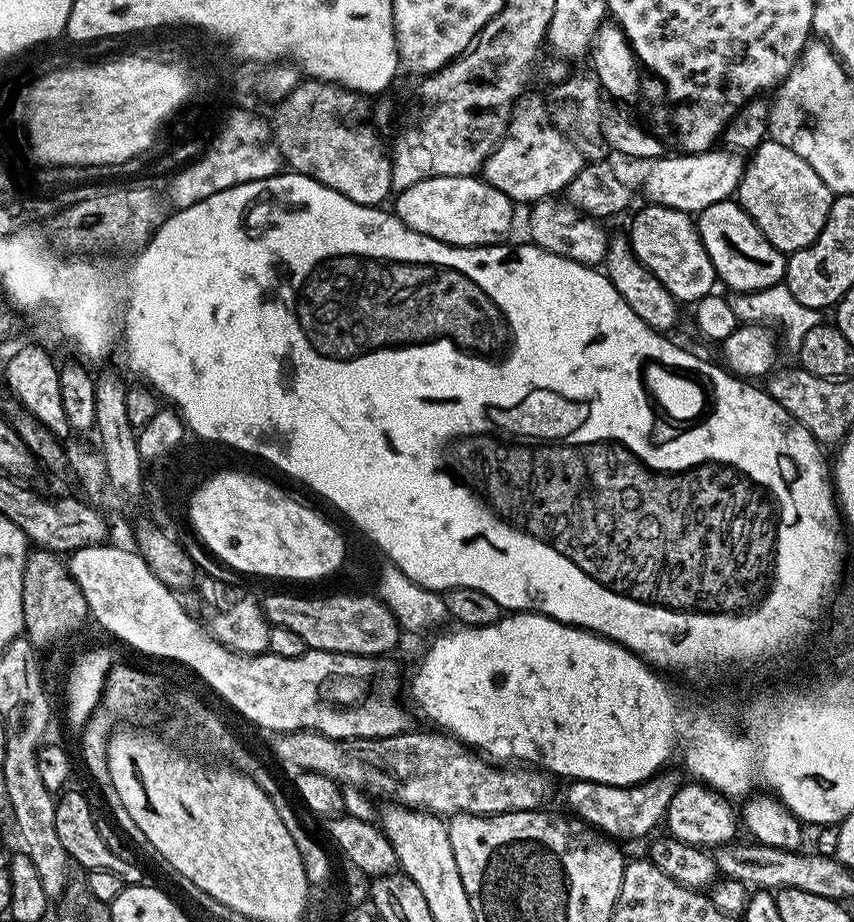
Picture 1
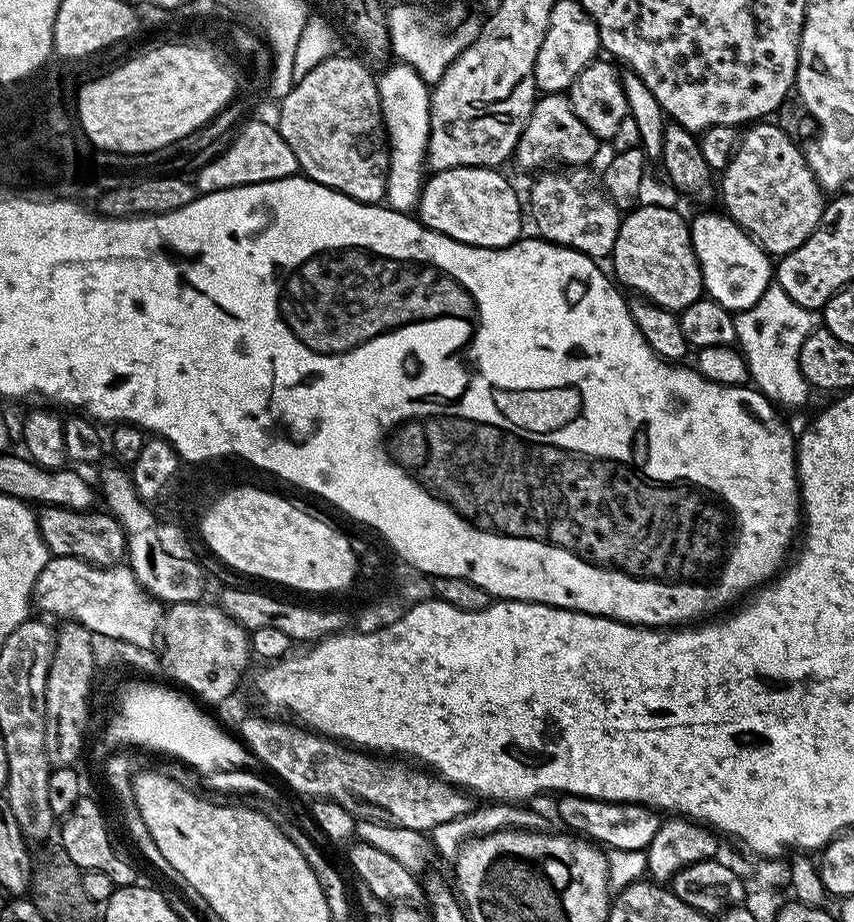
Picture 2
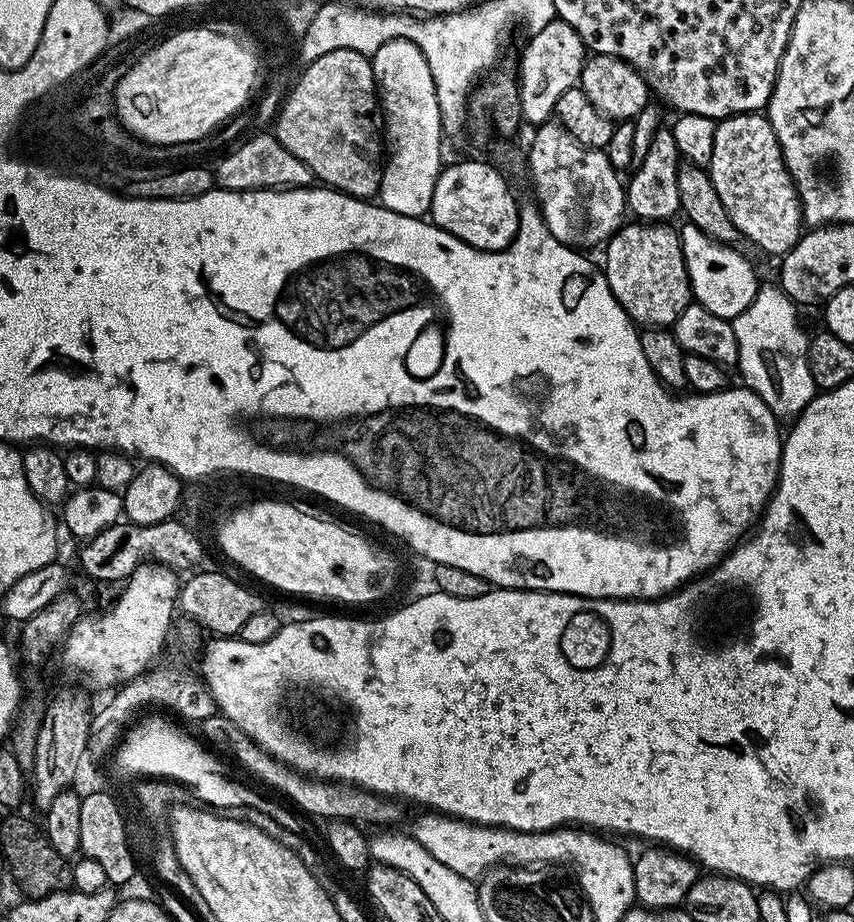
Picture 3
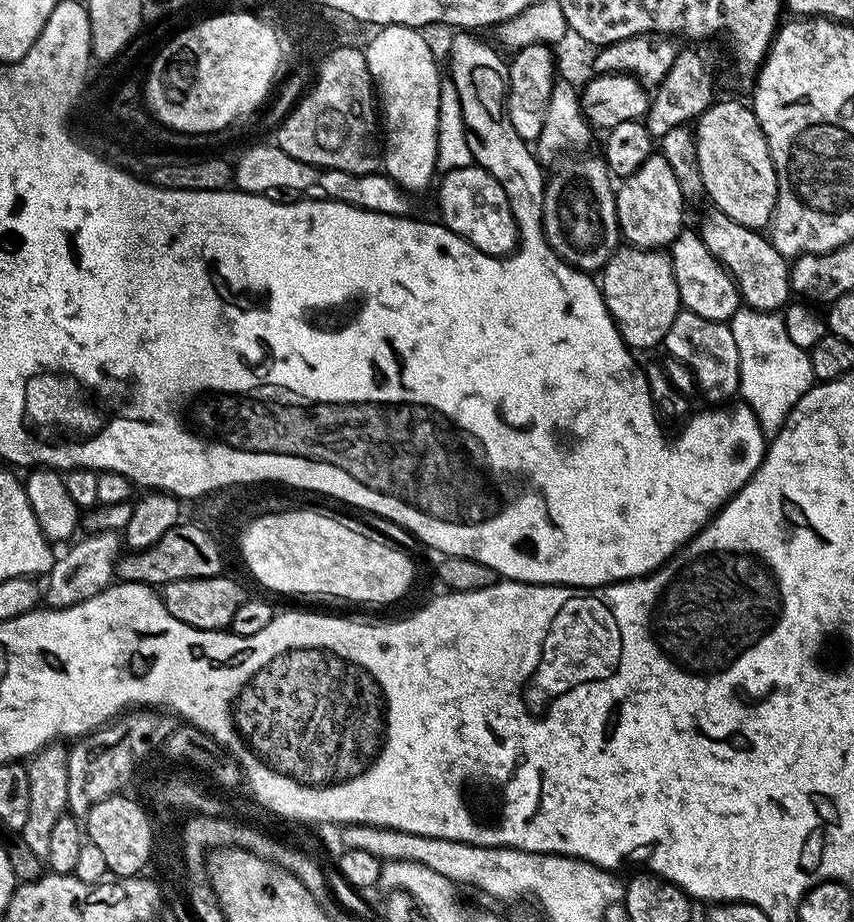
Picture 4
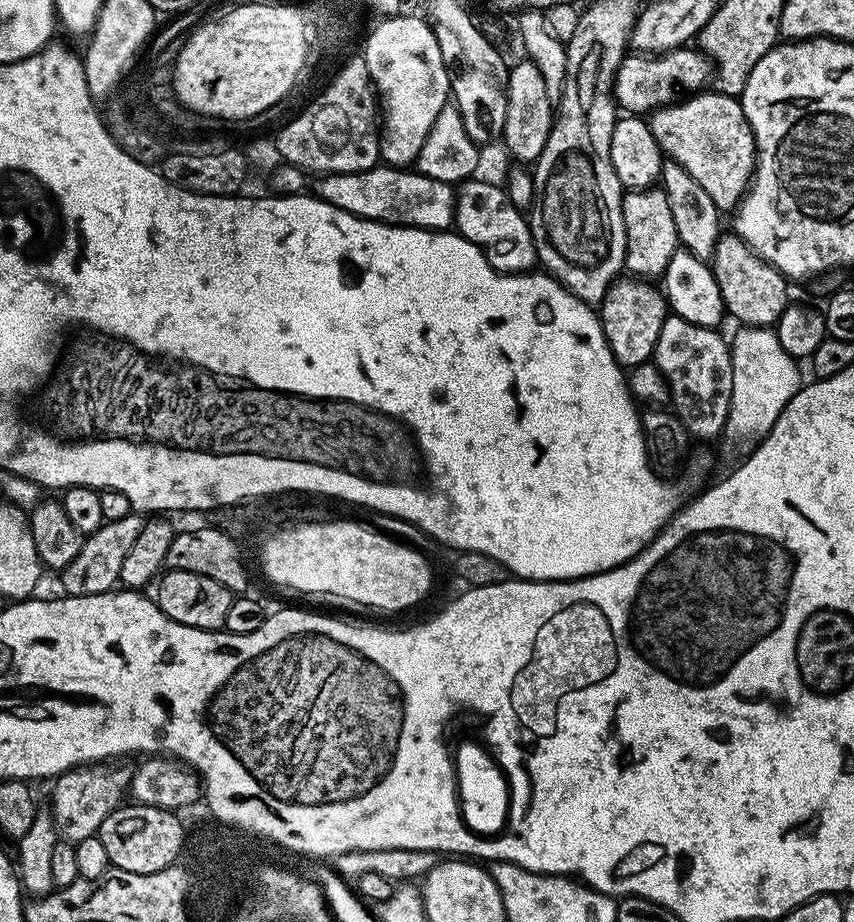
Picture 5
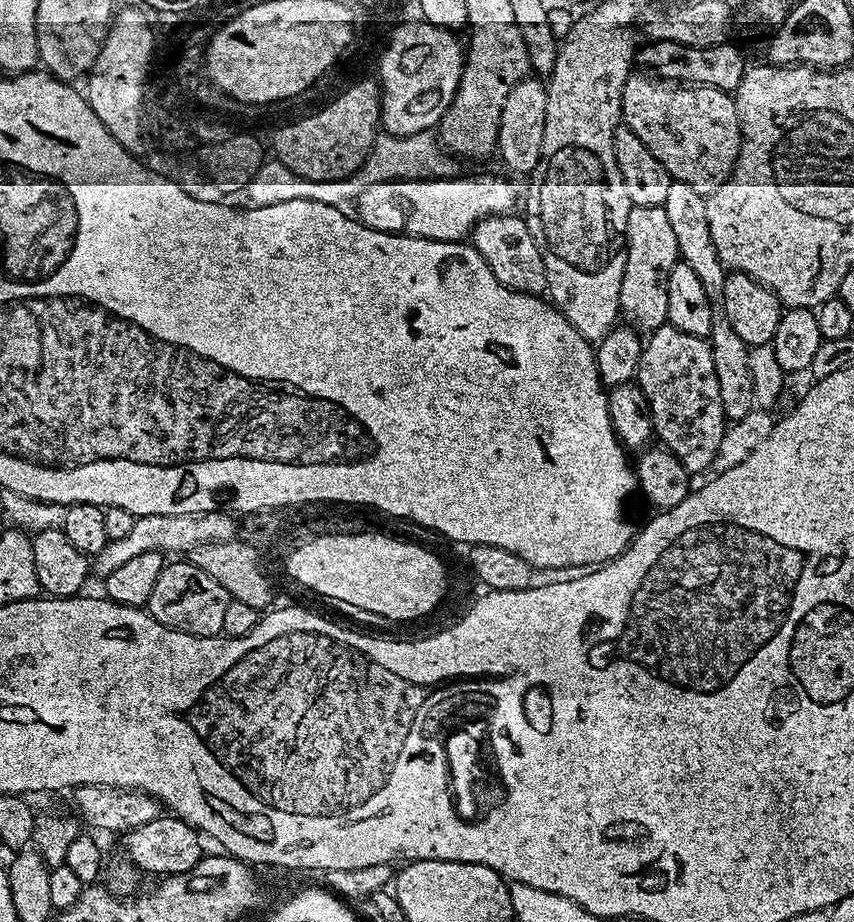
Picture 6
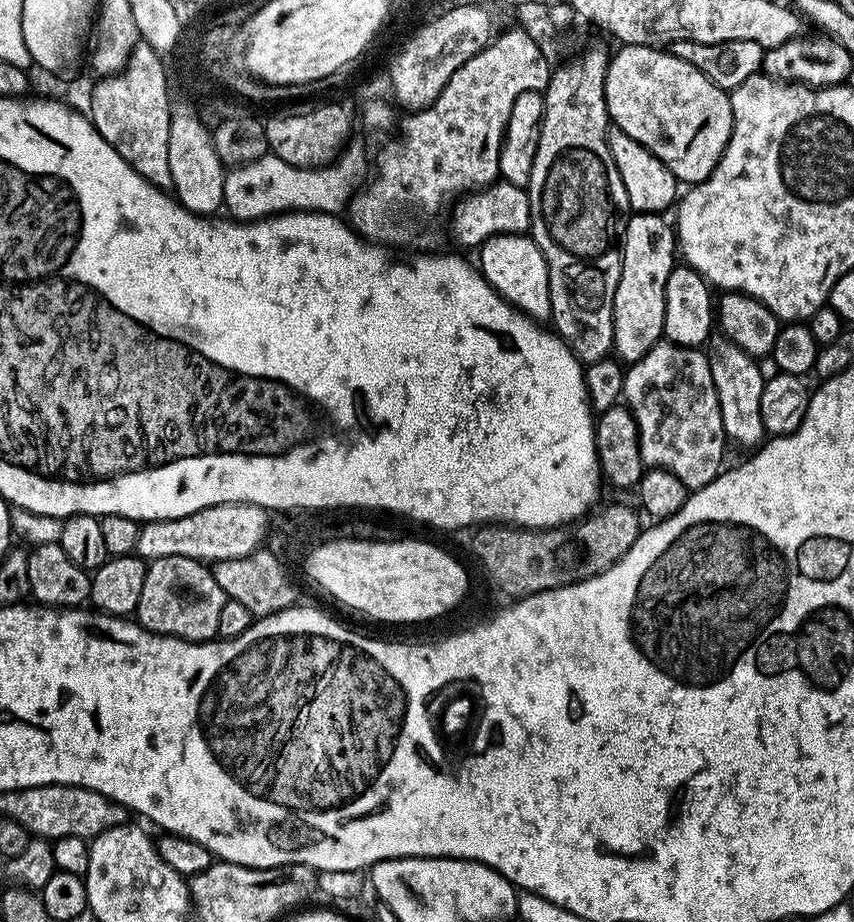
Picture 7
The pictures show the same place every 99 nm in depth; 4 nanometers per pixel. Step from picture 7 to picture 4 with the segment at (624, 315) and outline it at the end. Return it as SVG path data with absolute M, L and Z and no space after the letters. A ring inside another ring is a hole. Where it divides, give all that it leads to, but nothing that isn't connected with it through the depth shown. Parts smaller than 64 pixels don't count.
M654 154L634 170L634 174L623 177L615 189L616 217L620 235L633 248L667 249L678 238L685 227L684 207L686 201L679 185L674 167L667 158Z

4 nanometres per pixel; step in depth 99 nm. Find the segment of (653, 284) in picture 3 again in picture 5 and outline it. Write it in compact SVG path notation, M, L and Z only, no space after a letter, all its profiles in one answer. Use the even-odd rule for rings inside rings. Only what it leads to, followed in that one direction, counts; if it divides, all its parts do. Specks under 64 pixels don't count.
M617 278L606 290L604 301L598 306L600 325L606 334L606 342L625 370L637 368L639 364L649 363L653 359L658 342L658 334L662 334L662 322L670 314L667 299L655 283L644 278Z

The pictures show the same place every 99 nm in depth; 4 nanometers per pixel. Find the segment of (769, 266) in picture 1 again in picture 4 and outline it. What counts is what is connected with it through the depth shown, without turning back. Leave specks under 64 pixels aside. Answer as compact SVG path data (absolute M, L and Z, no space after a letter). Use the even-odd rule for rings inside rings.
M681 230L678 238L670 245L681 305L689 312L702 314L702 318L728 322L741 307L740 291L732 281L732 275L706 250L699 231L688 231Z

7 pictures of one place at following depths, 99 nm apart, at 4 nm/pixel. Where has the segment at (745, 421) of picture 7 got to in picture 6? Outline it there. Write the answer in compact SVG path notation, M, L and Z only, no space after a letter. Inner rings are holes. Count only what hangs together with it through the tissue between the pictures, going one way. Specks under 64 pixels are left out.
M673 181L663 208L666 210L666 218L669 219L673 229L681 261L688 264L694 270L694 274L698 275L699 282L706 291L706 298L710 299L712 333L706 339L712 346L714 370L718 374L718 386L722 390L722 410L729 421L735 422L745 418L746 414L750 414L754 409L755 382L751 374L753 353L750 351L750 346L742 342L738 334L734 334L734 329L730 326L730 318L726 318L726 306L722 292L725 290L725 278L728 272L710 238L707 199L703 193L688 183Z

